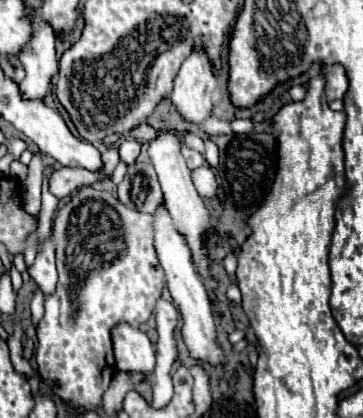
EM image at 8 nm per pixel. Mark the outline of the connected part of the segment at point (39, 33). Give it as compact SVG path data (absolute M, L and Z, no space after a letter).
M33 18L33 36L31 36L31 42L29 46L19 54L19 60L25 68L25 78L23 82L19 84L19 92L25 100L45 100L49 88L51 88L51 80L53 76L57 74L59 70L59 60L55 56L55 36L51 34L51 26L41 22L39 18Z

